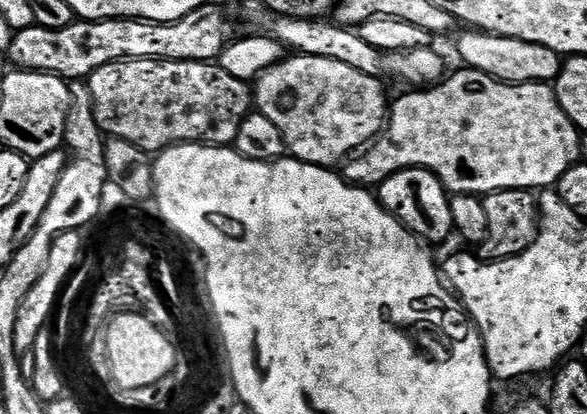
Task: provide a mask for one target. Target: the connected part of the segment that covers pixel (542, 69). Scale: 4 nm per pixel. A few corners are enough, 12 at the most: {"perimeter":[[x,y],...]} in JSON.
{"perimeter":[[465,30],[466,67],[509,84],[552,83],[560,53]]}

